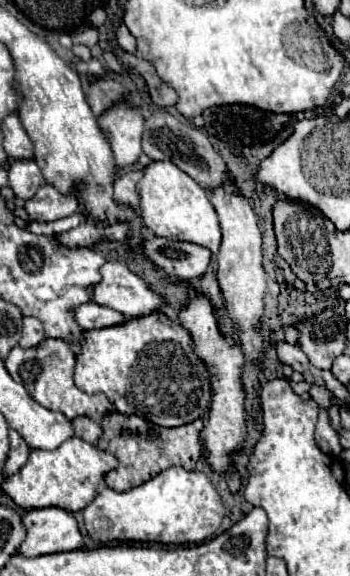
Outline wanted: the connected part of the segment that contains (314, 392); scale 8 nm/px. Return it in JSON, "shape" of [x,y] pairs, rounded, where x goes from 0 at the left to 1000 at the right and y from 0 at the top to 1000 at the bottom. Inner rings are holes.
{"shape":[[[891,670],[891,674],[886,674],[886,688],[914,701],[920,712],[937,712],[937,708],[949,705],[949,691],[943,691],[937,677],[926,677],[920,670]]]}

